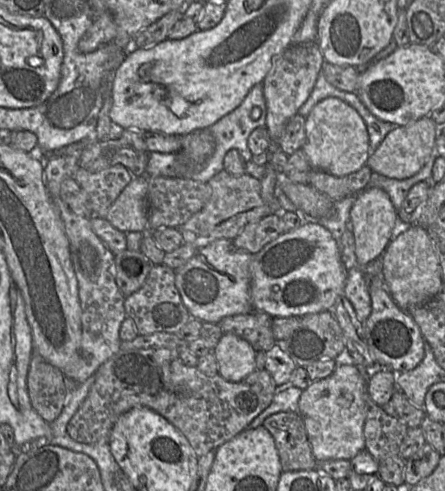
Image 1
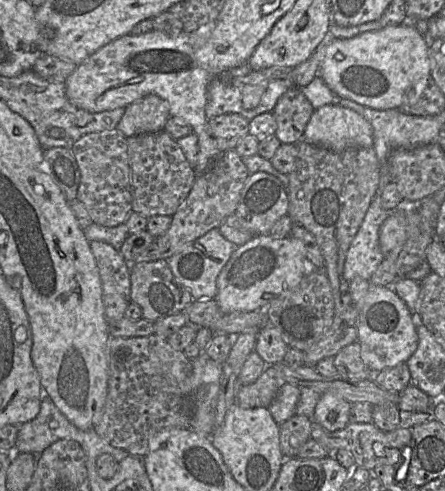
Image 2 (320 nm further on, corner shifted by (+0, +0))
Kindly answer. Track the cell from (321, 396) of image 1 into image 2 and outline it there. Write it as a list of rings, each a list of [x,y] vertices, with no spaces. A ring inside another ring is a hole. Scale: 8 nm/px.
[[[323,393],[315,407],[312,421],[334,432],[350,423],[351,403],[332,393]]]

